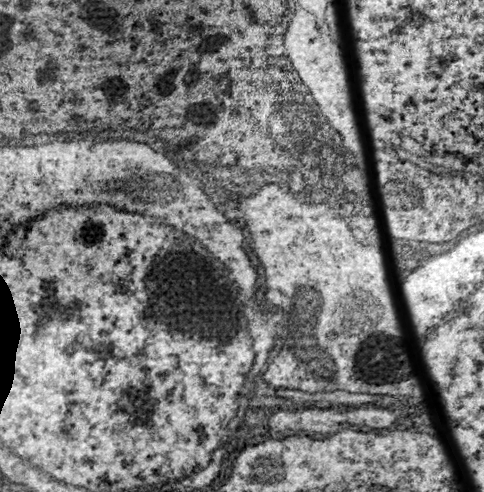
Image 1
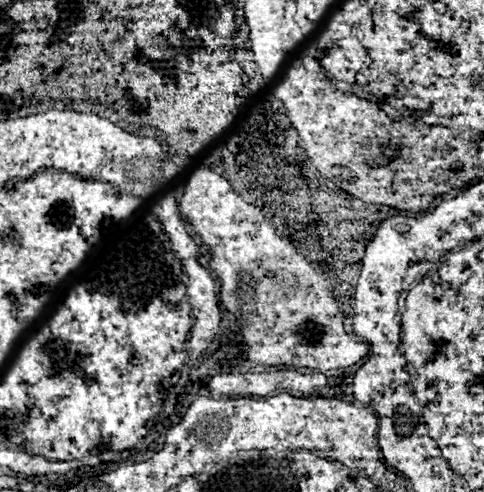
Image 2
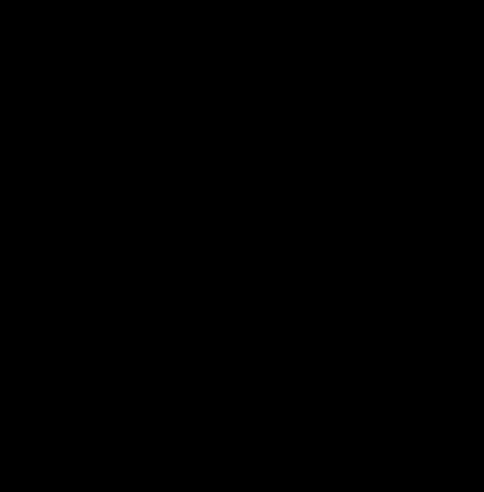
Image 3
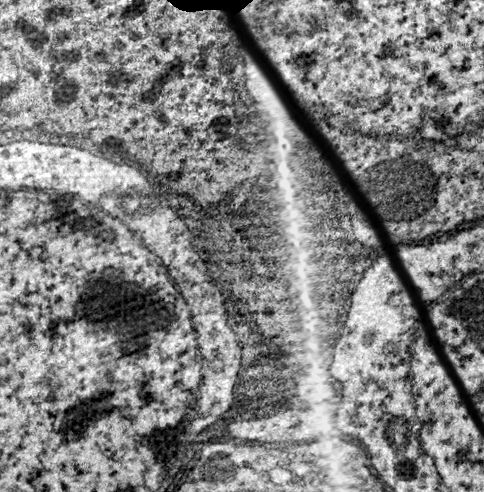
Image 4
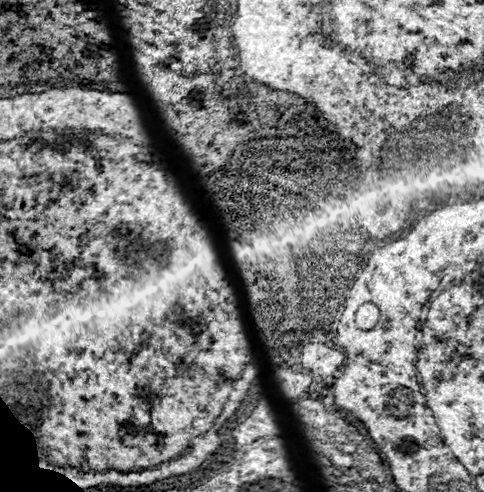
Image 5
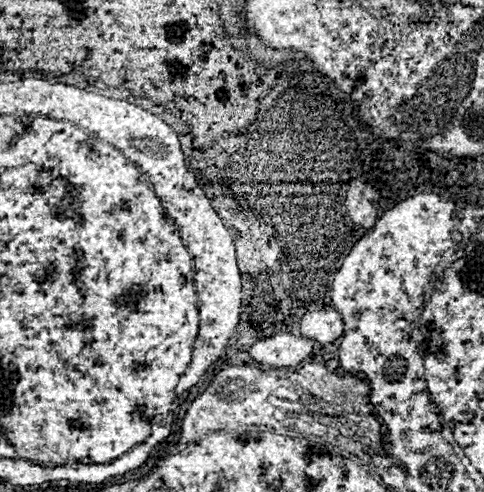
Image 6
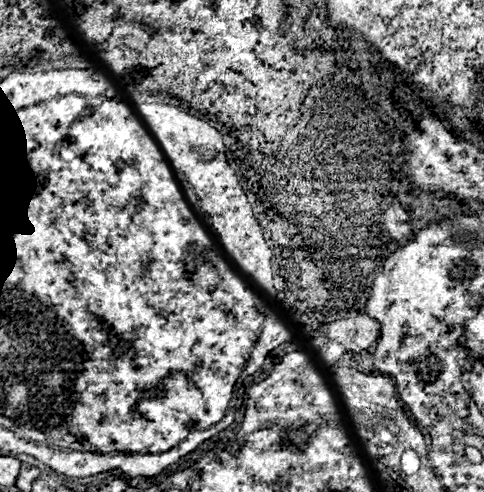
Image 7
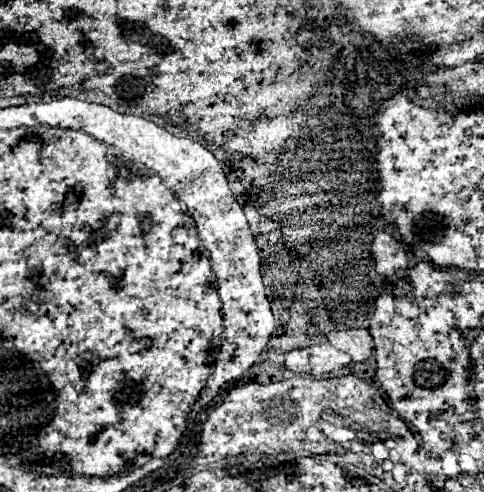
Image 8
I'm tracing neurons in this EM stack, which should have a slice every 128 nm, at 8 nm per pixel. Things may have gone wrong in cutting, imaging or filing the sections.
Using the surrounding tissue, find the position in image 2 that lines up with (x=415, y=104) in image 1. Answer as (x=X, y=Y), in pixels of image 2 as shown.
(x=383, y=62)

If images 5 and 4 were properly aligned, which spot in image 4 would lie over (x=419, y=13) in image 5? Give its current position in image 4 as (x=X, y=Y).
(x=392, y=48)

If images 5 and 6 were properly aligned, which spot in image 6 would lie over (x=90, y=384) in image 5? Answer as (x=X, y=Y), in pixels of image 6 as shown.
(x=43, y=377)

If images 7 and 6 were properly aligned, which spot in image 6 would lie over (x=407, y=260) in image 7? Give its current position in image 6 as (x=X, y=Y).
(x=373, y=253)

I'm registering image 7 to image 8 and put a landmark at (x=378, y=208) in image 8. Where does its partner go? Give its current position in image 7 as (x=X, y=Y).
(x=388, y=192)

